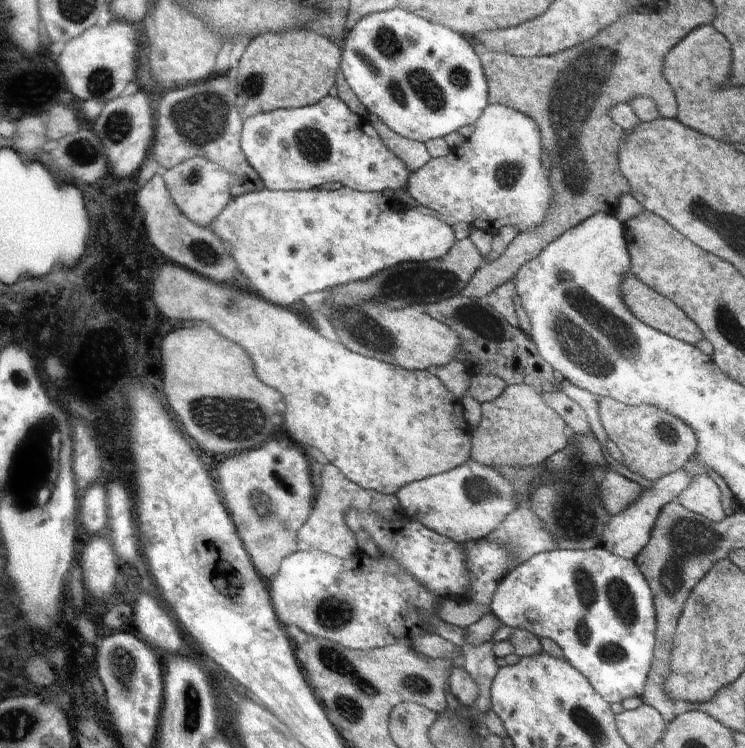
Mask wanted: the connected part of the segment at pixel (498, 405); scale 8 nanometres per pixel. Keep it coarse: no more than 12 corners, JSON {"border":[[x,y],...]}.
{"border":[[532,385],[481,404],[471,459],[542,465],[572,439]]}

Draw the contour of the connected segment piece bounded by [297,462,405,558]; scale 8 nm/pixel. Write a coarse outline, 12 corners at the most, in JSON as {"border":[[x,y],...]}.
{"border":[[324,465],[297,550],[346,558],[358,552],[349,508],[405,516],[396,495]]}

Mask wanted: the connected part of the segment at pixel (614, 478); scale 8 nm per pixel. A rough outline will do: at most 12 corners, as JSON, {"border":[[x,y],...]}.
{"border":[[610,469],[600,483],[604,508],[614,516],[643,493],[637,482]]}

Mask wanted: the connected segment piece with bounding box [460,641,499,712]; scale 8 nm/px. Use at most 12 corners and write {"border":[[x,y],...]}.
{"border":[[494,642],[460,643],[460,663],[479,686],[474,708],[491,709],[499,669]]}

